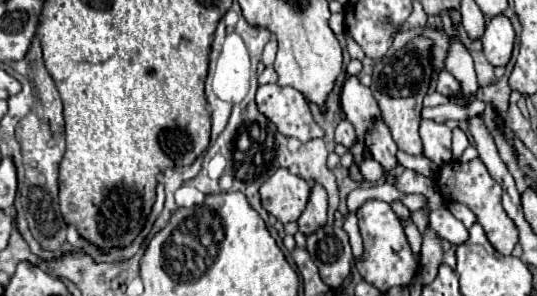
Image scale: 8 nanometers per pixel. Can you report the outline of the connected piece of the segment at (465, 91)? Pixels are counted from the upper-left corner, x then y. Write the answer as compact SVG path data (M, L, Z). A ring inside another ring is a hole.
M447 36L449 48L445 56L445 68L453 74L453 78L461 84L459 92L449 96L449 102L457 106L469 106L475 100L475 94L479 90L479 82L473 68L473 58L469 50L461 44L459 36Z

